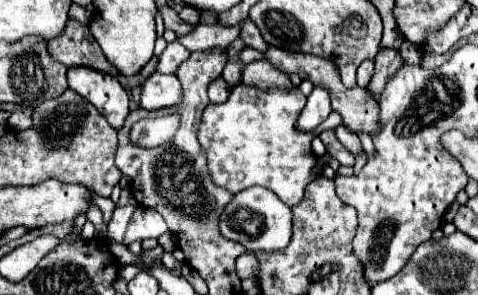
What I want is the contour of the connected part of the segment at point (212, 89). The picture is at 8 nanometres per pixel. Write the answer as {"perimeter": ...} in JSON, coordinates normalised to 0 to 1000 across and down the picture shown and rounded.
{"perimeter":[[[458,261],[458,268],[450,268],[441,288],[437,288],[437,336],[441,336],[441,349],[462,349],[462,342],[471,342],[475,329],[479,329],[479,288],[467,275],[467,261]]]}

